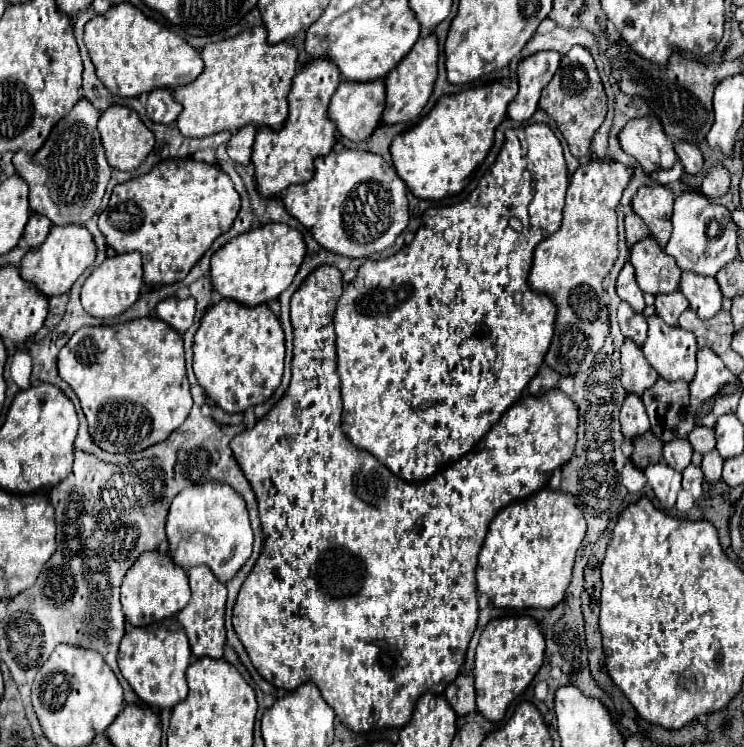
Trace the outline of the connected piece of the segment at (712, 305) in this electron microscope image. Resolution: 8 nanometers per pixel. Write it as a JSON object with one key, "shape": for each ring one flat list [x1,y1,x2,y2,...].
{"shape":[[683,273,679,291,687,297,689,307,699,315,699,319,707,321,711,315,721,311,721,291,713,277,701,277,695,273]]}

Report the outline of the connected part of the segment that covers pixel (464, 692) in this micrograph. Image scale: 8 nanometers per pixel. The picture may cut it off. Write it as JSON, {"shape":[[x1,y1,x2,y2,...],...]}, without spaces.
{"shape":[[459,675,453,683,447,685,445,689,445,699,451,703,457,715,469,715,477,711,475,705,475,687,473,687,473,677,471,675]]}

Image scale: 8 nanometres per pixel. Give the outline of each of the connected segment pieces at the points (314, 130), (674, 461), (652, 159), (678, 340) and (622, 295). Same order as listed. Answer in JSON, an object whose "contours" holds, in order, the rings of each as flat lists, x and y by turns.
{"contours":[[[311,59,293,79,293,87,289,91,289,117,283,129,257,129,251,163,255,165,257,189,261,195,275,197,289,185,311,181,315,157,329,155,335,145,335,123,329,119,327,109,339,83,339,67,335,67,331,59]],[[675,439,675,441,663,445,663,459,675,471,683,471,691,463,691,453,693,453,693,449,691,449,689,441,685,441,685,439]],[[651,117,629,121,619,133,619,143,625,153,633,155,647,175,661,169,671,169,677,161,675,145,665,135,661,123]],[[657,315,647,319,649,323,649,337,643,345,643,355,645,359,651,363,651,367,657,371,657,375,661,379,671,379,671,381,679,381,685,379,687,383,695,377,695,353,697,353,697,341,695,335,689,331,683,331,681,327,669,327,663,323,663,319,659,319]],[[625,263,625,267,621,269,619,277,617,277,617,295,621,301,629,303,633,307,633,311,643,311,645,303,643,303,643,293,637,287,635,281,635,271,631,267,631,263]]]}

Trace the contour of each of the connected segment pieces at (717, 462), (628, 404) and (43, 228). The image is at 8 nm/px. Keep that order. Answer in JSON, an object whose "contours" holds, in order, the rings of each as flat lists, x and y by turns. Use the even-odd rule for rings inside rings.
{"contours":[[[717,451,709,453,707,457,703,457,703,463,701,463,701,471,703,471,703,477,707,483,717,483,721,479,721,467,723,467,723,461,719,457]],[[627,395,621,407,621,433,625,439,635,439,649,431,645,407,637,395]],[[31,213,31,219,23,231,23,239,29,247,39,247,45,241,49,229,51,229,51,221,47,217]]]}

